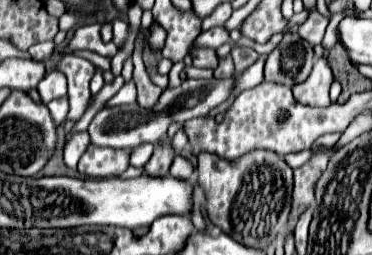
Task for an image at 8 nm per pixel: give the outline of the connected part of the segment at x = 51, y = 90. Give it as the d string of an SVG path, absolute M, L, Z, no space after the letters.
M47 73L37 85L41 101L47 105L49 101L67 95L67 79L63 73Z

